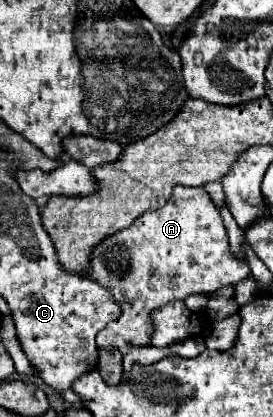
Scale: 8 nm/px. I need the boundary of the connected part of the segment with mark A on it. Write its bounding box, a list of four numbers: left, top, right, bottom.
[80,184,250,356]

